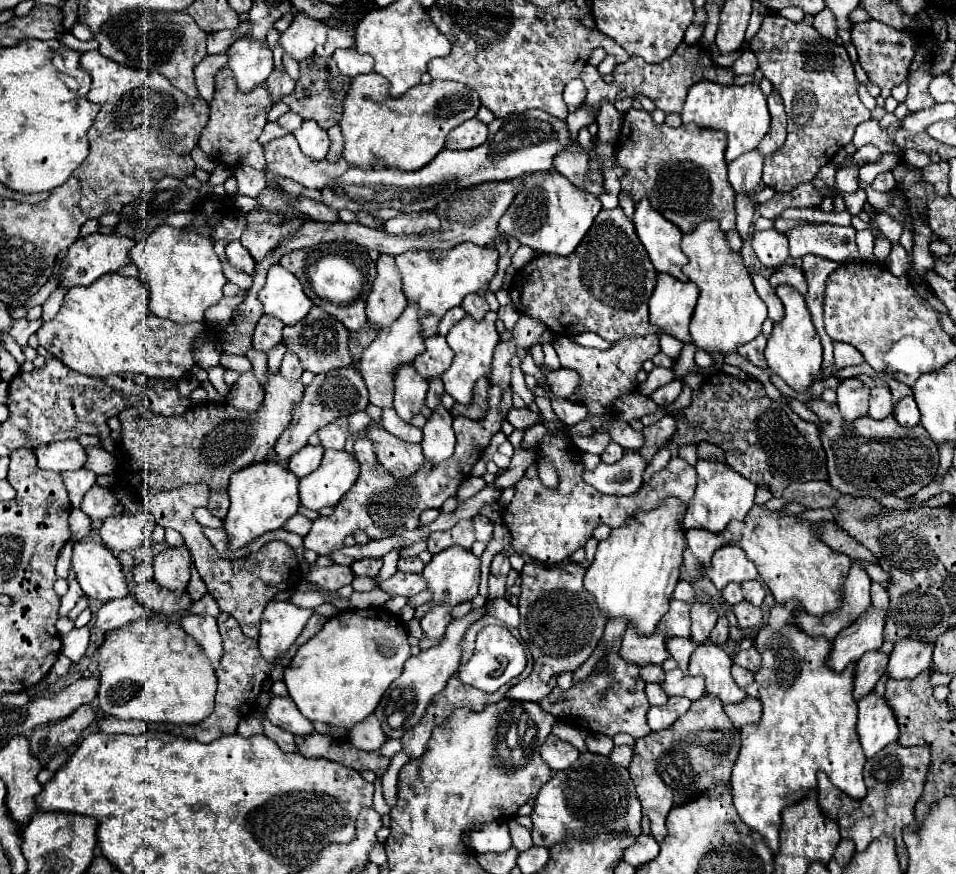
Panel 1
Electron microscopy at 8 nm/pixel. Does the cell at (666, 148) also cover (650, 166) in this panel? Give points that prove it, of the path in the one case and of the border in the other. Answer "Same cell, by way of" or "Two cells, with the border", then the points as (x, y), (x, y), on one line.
Same cell, by way of (657, 157)

